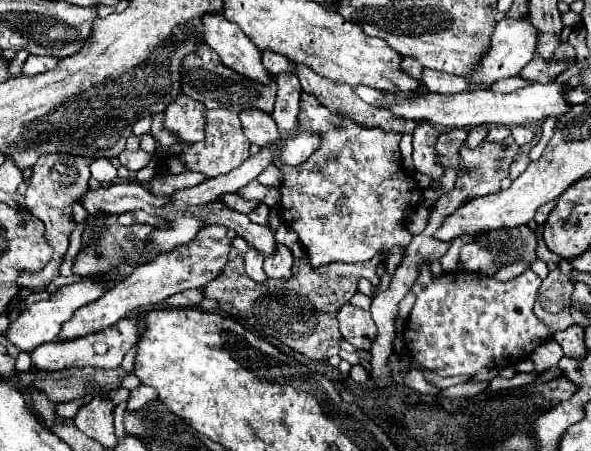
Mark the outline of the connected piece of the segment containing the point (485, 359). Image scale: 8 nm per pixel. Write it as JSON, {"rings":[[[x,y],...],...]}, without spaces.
{"rings":[[[423,263],[411,287],[417,299],[403,331],[405,347],[421,367],[435,373],[447,373],[447,377],[477,373],[485,367],[517,365],[519,361],[527,359],[539,345],[551,341],[553,337],[553,331],[545,323],[541,323],[533,313],[539,287],[541,287],[541,279],[531,269],[527,269],[525,273],[521,273],[511,281],[497,281],[495,277],[475,275],[469,271],[453,271],[435,277],[429,265]]]}

